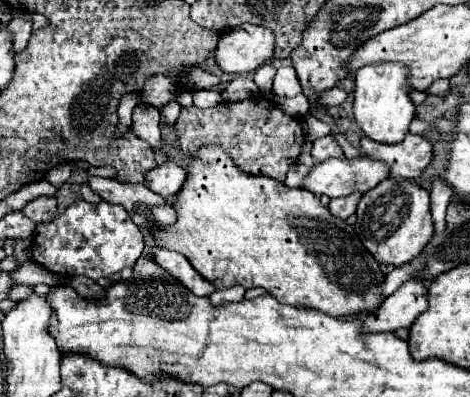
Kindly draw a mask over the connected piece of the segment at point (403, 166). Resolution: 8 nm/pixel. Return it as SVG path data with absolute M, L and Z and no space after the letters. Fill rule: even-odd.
M407 133L403 143L383 145L367 137L361 139L361 149L371 159L381 159L391 165L393 179L421 179L421 173L433 161L433 145L425 135Z

